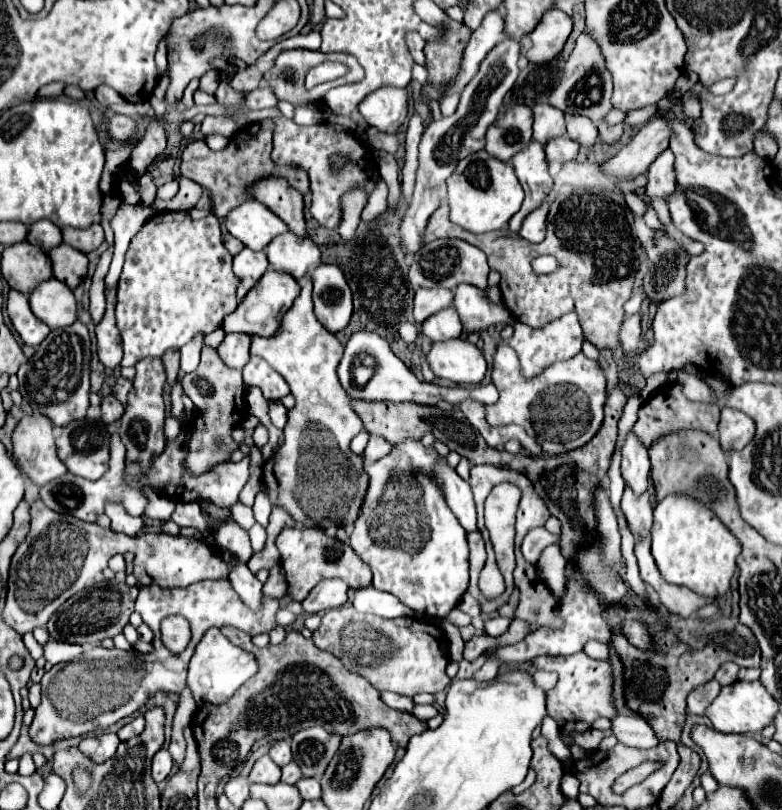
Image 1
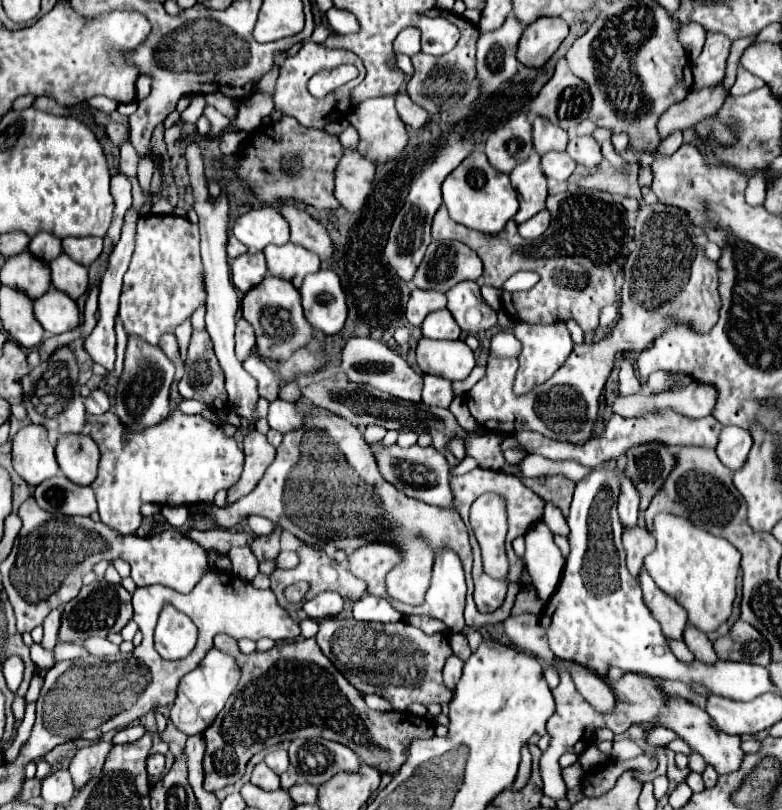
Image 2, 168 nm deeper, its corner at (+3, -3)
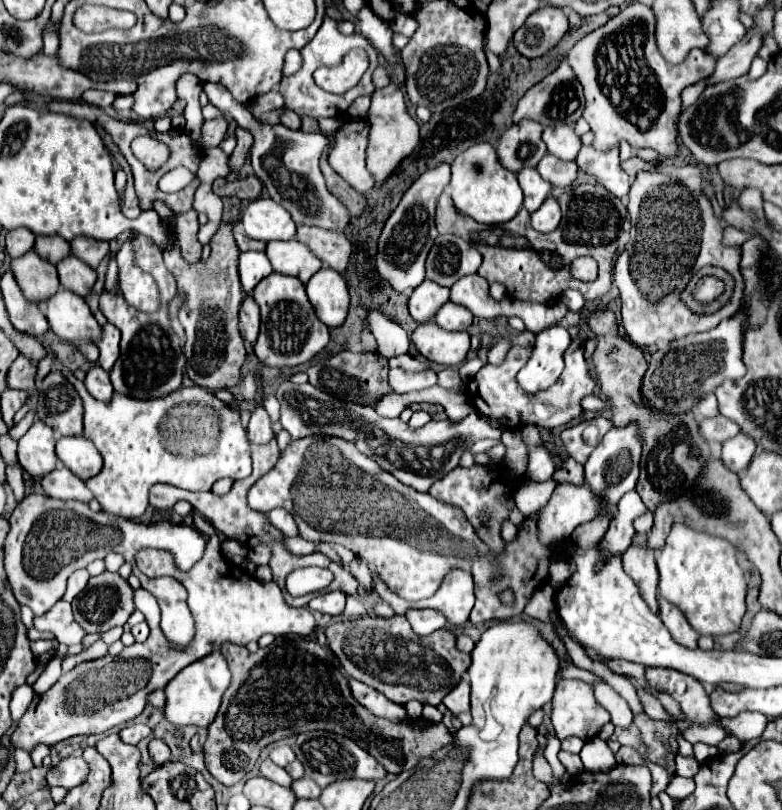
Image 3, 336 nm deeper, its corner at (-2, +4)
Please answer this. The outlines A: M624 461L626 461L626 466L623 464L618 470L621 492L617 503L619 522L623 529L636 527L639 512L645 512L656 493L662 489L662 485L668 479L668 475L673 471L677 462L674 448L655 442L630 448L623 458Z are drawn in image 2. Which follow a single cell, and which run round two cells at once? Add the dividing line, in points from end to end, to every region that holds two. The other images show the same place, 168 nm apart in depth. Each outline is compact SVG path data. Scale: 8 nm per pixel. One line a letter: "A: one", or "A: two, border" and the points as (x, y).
A: two, border (622, 467), (622, 470), (638, 494), (639, 511)

